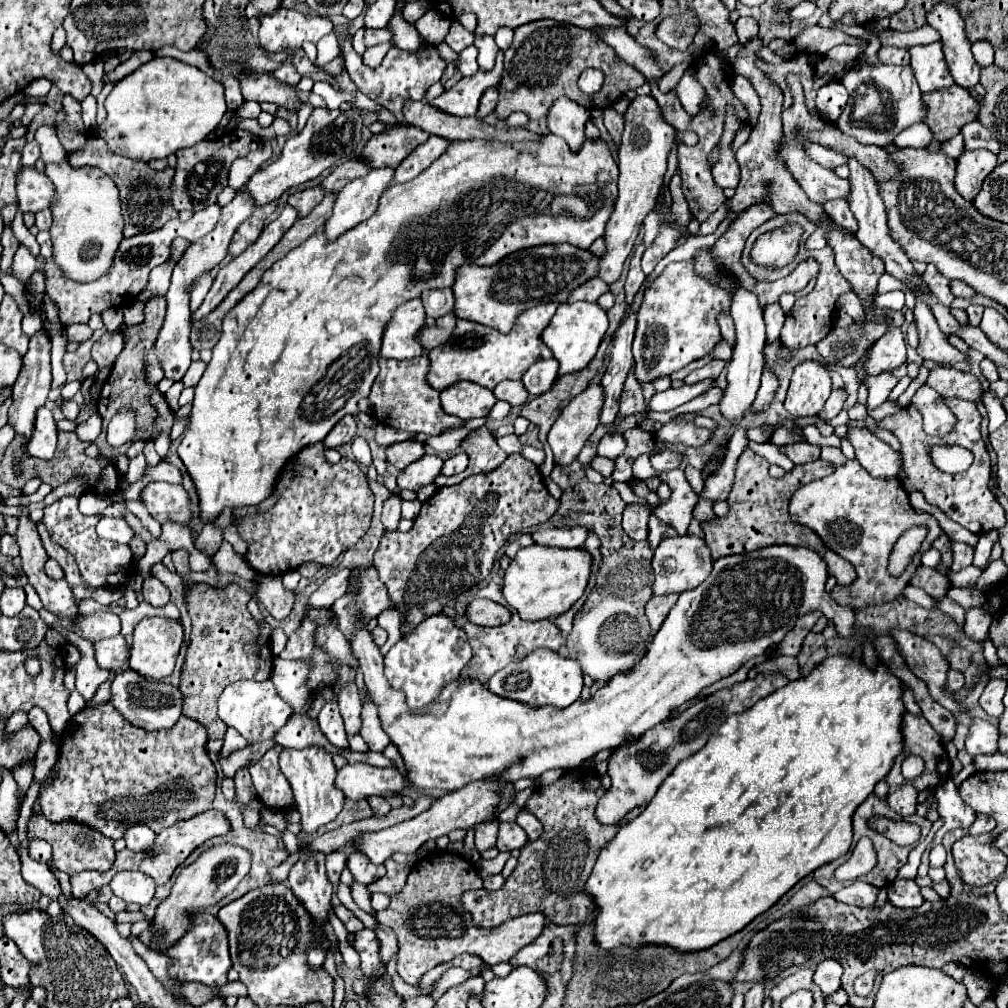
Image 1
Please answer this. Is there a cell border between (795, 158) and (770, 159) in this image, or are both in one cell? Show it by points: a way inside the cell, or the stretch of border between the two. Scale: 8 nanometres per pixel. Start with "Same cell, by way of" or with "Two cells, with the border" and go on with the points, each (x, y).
Two cells, with the border (783, 141), (780, 146), (781, 157), (786, 161), (786, 166), (790, 170), (791, 175), (798, 181), (798, 184), (800, 184), (810, 200), (823, 205)

